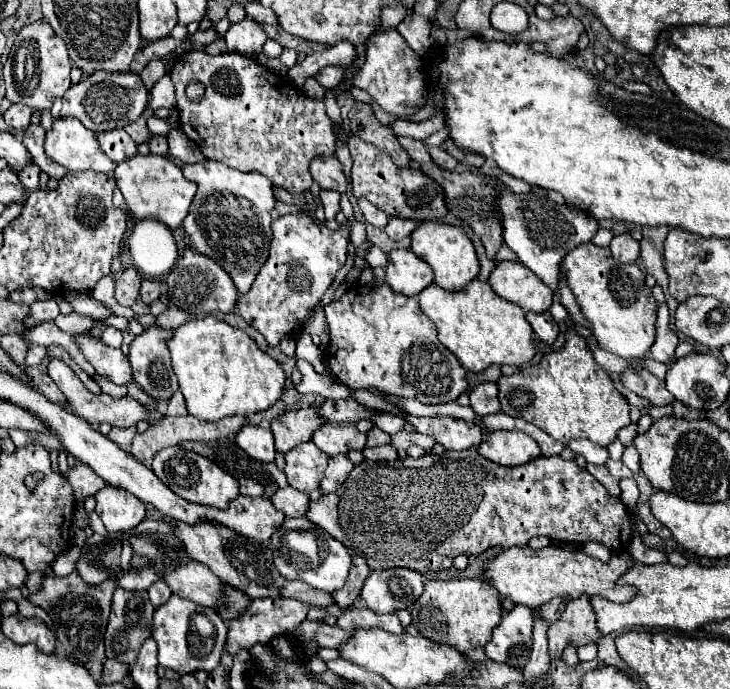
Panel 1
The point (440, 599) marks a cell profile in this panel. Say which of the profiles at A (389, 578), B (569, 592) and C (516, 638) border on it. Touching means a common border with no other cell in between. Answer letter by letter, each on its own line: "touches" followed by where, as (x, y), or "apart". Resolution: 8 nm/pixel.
A: touches (419, 596)
B: touches (492, 587)
C: touches (492, 630)

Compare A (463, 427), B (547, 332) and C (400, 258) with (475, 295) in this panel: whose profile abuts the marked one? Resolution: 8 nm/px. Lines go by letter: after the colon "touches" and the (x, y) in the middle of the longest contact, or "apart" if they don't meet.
A: apart
B: touches (530, 324)
C: touches (424, 288)

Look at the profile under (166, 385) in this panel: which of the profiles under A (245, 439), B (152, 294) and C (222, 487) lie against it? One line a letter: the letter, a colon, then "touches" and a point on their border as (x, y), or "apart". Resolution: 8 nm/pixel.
A: apart
B: apart
C: apart

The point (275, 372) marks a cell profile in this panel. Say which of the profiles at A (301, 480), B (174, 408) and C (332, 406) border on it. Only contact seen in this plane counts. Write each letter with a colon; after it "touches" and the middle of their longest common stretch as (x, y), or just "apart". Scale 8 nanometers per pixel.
A: apart
B: touches (184, 400)
C: apart

